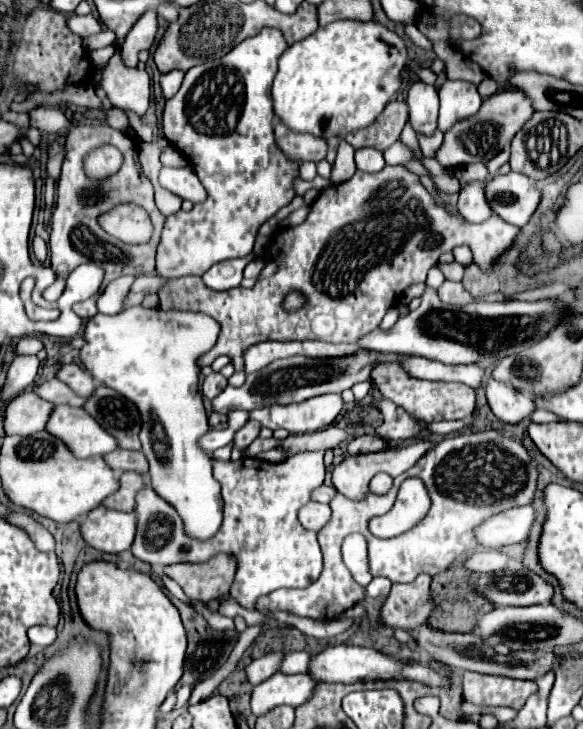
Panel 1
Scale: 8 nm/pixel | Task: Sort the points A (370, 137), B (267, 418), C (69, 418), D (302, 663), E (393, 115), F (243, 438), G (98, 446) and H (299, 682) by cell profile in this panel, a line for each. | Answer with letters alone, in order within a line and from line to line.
A E
B
C G
D
F
H

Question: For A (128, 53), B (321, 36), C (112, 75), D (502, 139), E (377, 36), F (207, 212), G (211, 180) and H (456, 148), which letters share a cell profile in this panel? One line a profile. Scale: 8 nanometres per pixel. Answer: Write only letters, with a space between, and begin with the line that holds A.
A
B E
C
D H
F G

